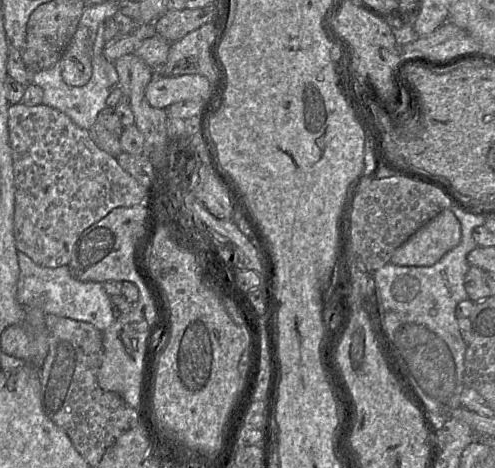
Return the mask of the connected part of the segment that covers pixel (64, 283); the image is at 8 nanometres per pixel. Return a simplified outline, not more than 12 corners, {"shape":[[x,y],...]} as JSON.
{"shape":[[21,251],[17,298],[26,309],[87,322],[115,321],[103,283],[43,267]]}

